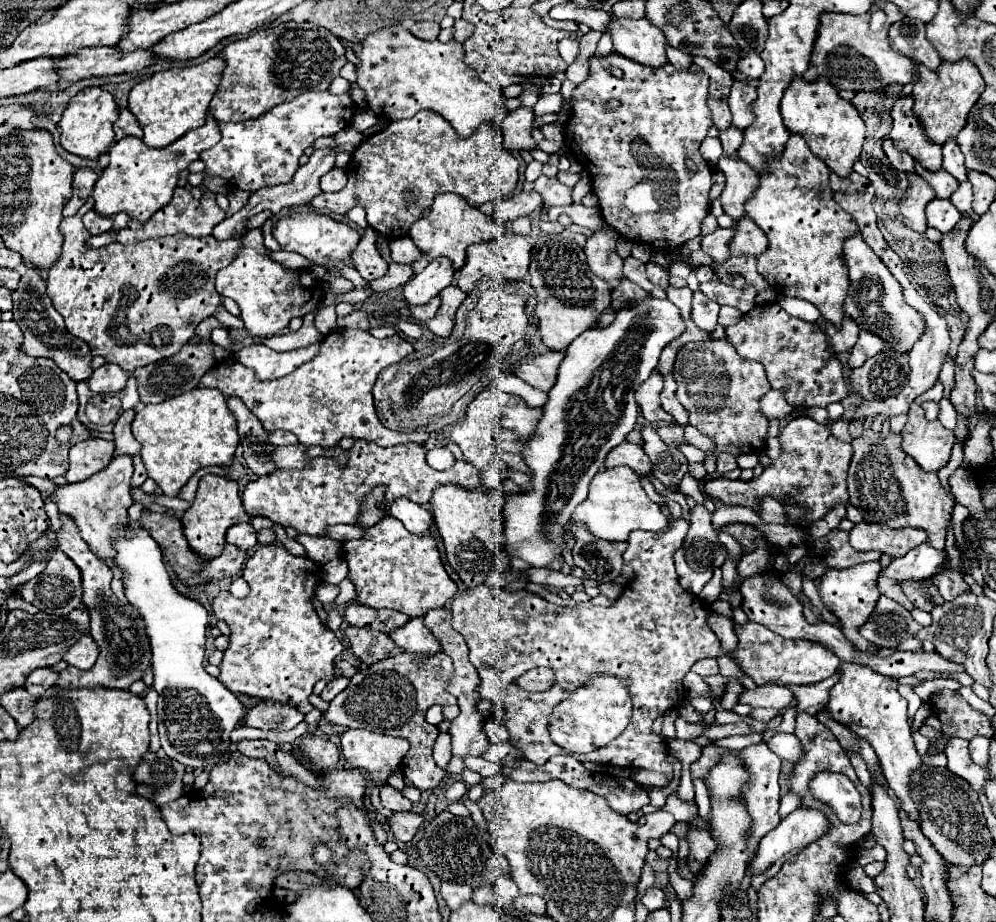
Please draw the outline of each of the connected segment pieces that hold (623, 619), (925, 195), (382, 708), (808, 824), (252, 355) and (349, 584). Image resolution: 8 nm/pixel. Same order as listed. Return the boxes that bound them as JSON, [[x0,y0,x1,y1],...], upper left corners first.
[[453,517,723,775],[899,173,935,233],[323,651,457,791],[747,809,829,877],[235,343,319,381],[335,577,357,605]]

